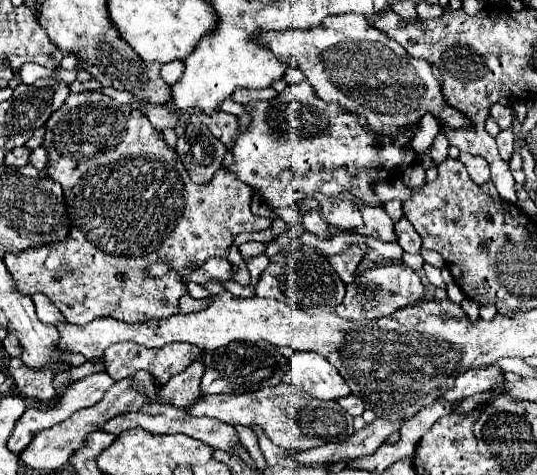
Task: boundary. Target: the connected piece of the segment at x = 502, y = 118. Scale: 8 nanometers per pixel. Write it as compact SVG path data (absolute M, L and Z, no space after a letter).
M495 103L491 107L491 117L497 121L497 125L501 129L509 129L511 123L513 123L513 111L509 107L505 107L505 105L499 105L499 103Z

